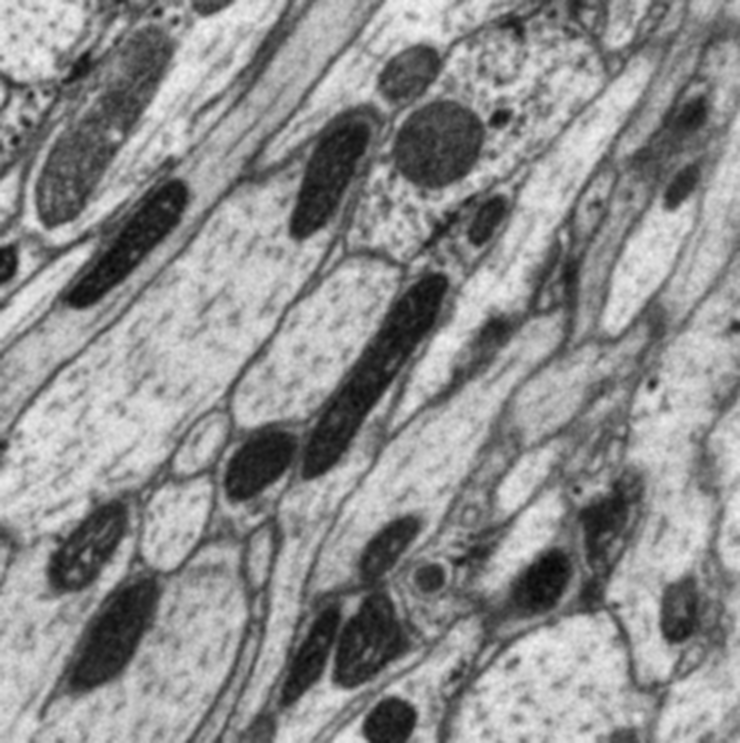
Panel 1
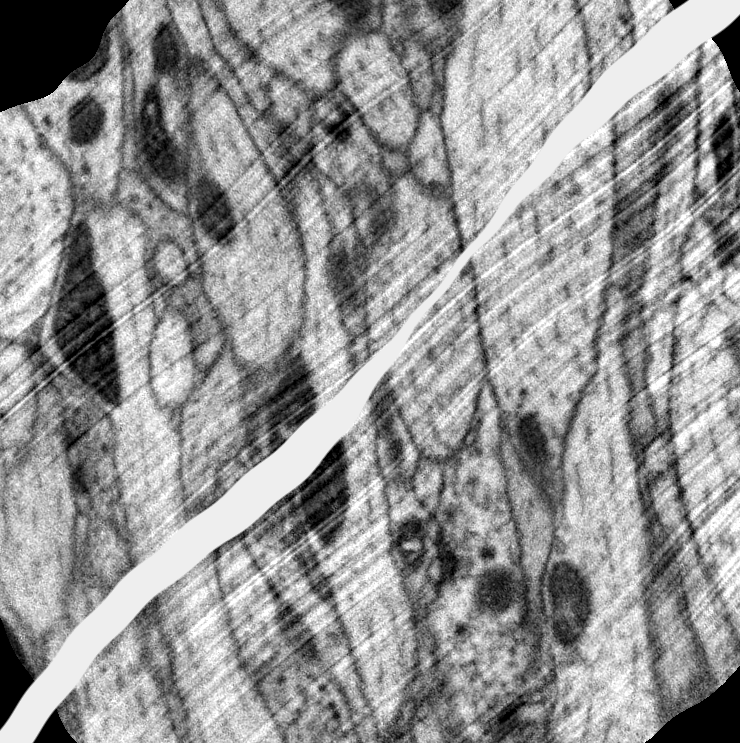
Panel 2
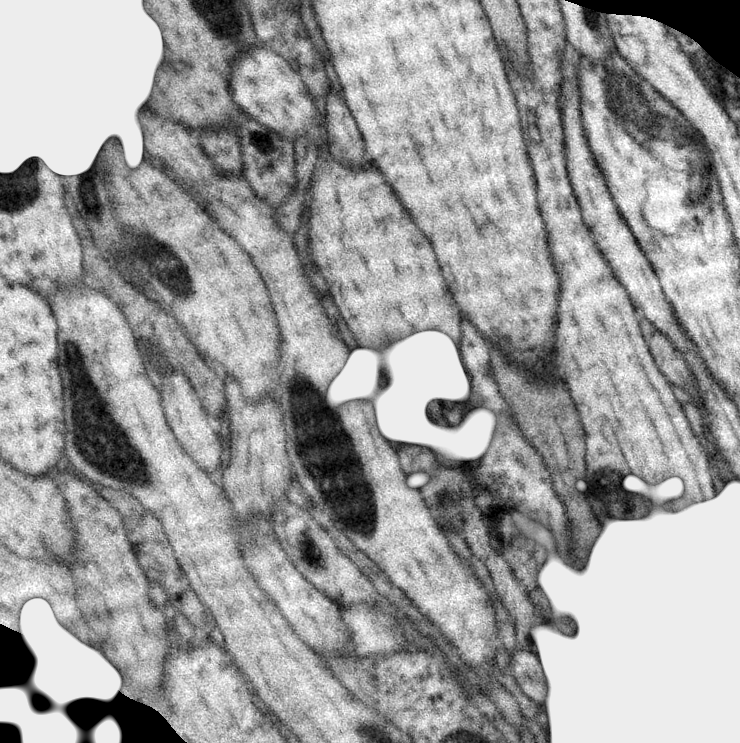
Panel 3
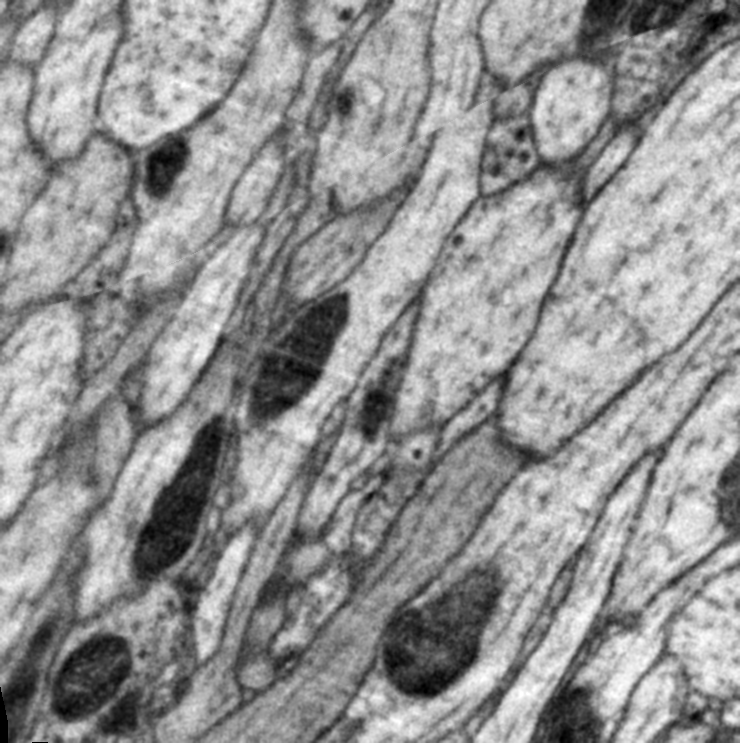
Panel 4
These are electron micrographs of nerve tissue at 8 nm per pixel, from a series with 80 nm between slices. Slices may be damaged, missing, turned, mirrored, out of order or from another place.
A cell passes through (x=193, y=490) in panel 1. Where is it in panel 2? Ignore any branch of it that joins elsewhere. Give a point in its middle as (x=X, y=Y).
(x=374, y=78)

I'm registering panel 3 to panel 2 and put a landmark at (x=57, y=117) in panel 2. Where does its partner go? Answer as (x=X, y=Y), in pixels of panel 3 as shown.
(x=10, y=256)

